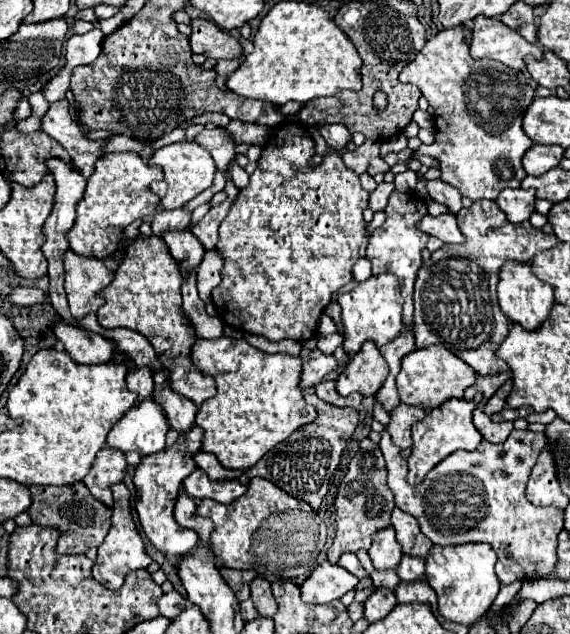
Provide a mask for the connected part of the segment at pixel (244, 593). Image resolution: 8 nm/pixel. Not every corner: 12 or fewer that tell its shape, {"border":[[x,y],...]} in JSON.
{"border":[[220,569],[238,601],[250,597],[250,581],[256,571]]}

